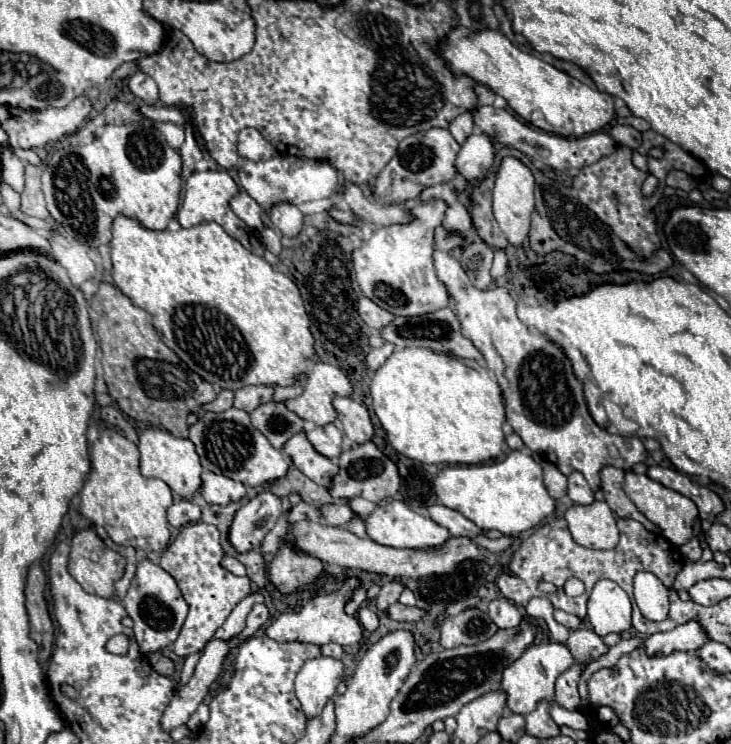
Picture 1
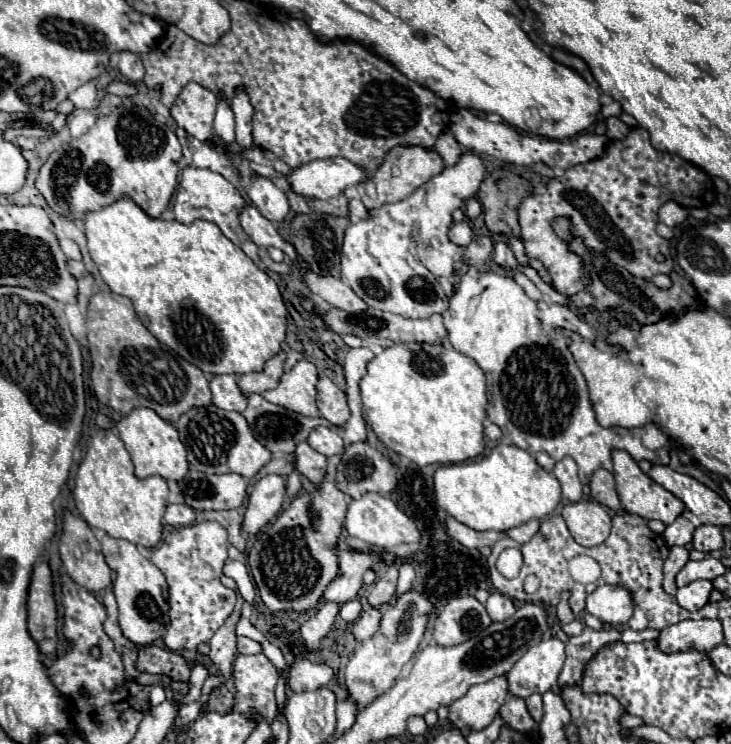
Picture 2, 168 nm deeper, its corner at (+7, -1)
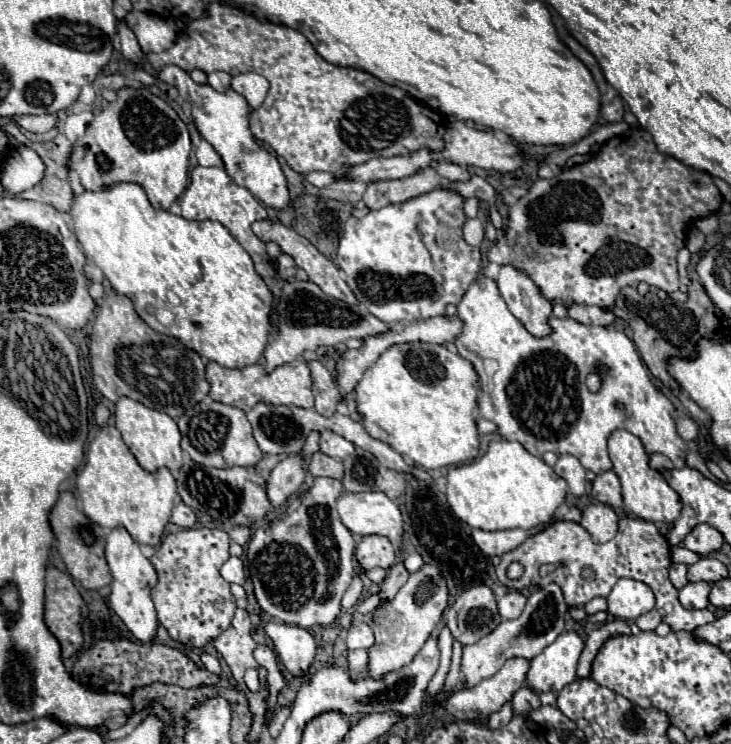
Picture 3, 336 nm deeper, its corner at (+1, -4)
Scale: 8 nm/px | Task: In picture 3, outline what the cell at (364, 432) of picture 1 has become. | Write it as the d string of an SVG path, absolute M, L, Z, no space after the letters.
M308 362L310 370L312 370L312 390L316 396L316 410L322 416L332 416L338 406L342 404L344 396L342 392L338 392L338 386L332 378L332 374L320 364L320 362Z

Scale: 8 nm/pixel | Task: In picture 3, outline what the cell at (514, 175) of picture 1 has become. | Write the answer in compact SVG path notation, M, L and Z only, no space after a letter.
M512 264L502 266L498 288L510 312L522 320L530 334L546 336L550 332L548 316L552 314L552 304L542 296L540 288L524 270L514 268Z

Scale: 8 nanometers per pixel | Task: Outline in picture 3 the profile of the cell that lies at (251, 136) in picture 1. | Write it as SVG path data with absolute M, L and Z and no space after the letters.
M246 72L232 78L232 88L246 98L250 110L258 110L268 94L268 80L256 72Z

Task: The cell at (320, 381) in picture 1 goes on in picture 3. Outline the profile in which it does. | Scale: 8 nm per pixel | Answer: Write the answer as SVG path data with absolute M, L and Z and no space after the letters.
M294 360L290 364L278 366L272 374L266 374L260 364L252 364L246 368L222 368L216 362L210 362L206 366L206 380L210 382L210 398L234 408L240 408L248 412L254 404L266 402L266 404L284 404L284 406L298 406L298 408L312 408L314 406L314 394L312 394L312 380L310 380L310 368L304 360Z

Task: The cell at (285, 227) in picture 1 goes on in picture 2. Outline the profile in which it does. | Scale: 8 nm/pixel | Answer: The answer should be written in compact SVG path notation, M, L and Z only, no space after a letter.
M254 175L250 179L248 197L256 205L256 209L270 221L282 221L290 211L286 193L278 189L270 179L260 177L260 175L258 177Z

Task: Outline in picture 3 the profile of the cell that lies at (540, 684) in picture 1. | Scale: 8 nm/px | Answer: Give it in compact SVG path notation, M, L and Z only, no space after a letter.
M564 632L548 648L544 648L534 660L526 674L528 688L534 692L560 692L566 684L576 680L576 664L584 640L576 632Z

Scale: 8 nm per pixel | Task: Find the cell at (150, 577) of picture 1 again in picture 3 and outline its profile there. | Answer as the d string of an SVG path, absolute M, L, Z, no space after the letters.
M114 528L106 538L106 560L112 572L112 594L110 594L110 608L120 616L126 628L134 634L140 642L152 642L158 630L158 614L154 602L150 600L152 588L158 584L158 574L148 558L140 552L138 542L124 528Z

